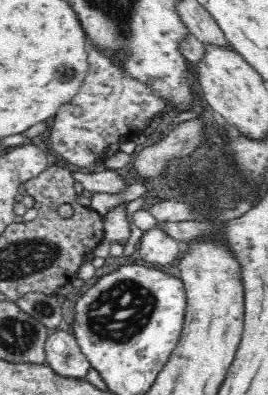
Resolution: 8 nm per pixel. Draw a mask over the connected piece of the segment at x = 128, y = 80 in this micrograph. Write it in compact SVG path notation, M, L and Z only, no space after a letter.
M93 44L93 46L87 46L87 52L89 52L89 66L83 86L70 102L62 105L55 116L51 116L47 130L49 129L51 147L64 158L65 162L91 170L95 168L96 162L106 158L110 144L129 142L137 135L141 135L153 122L155 116L167 110L169 100L158 94L158 90L153 90L150 84L128 76L128 72L124 70L124 62L130 57L128 48L108 50L108 48L98 48L96 44Z

